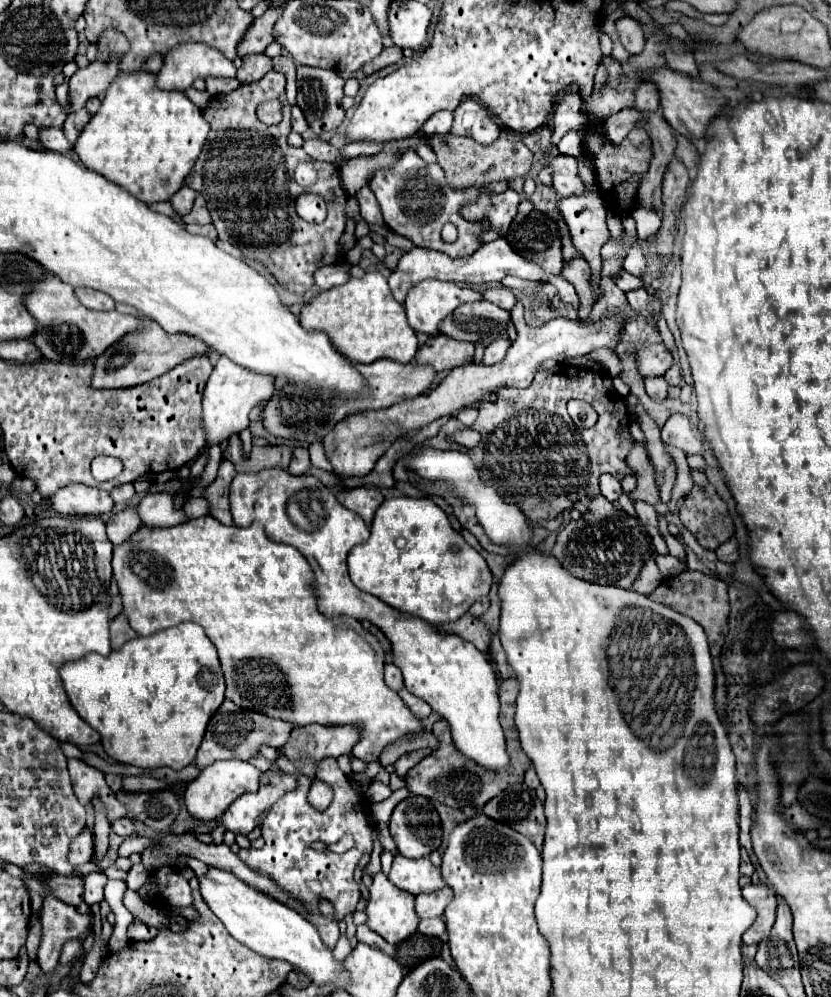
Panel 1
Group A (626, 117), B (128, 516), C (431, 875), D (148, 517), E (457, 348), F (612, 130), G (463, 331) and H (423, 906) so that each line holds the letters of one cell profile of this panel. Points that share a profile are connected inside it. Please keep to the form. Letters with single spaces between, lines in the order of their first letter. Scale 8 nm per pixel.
A F
B
C
D
E
G
H

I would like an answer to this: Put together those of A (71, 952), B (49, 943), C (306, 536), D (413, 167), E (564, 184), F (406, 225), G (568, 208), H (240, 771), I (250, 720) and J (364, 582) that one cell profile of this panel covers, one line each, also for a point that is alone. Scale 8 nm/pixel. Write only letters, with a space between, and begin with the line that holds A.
A
B
C
D F
E
G
H
I
J

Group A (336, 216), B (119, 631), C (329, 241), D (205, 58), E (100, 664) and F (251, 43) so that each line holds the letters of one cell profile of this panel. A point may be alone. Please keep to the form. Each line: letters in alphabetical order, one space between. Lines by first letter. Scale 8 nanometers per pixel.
A C
B
D
E
F

